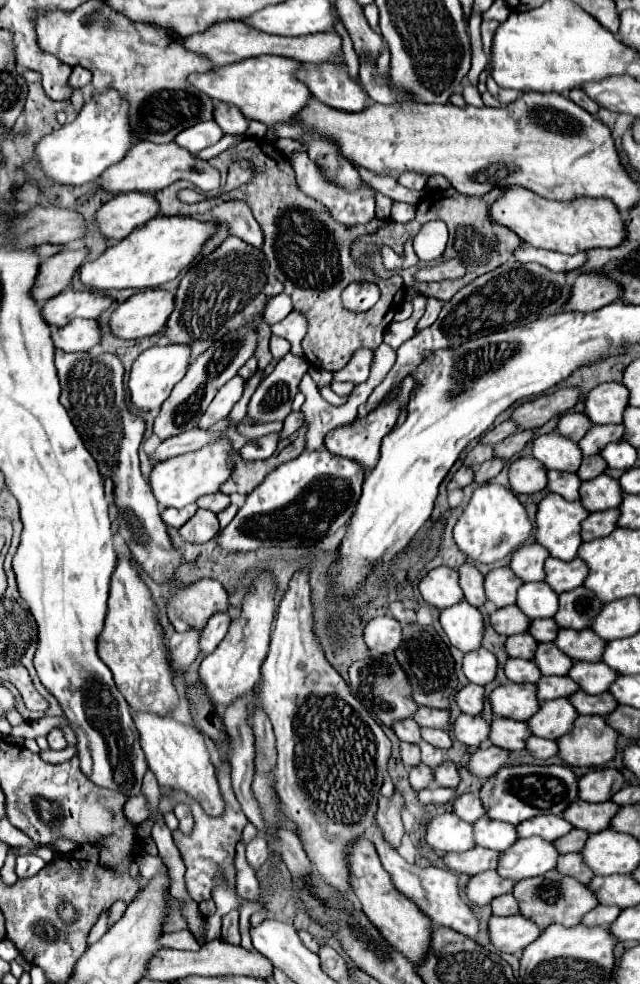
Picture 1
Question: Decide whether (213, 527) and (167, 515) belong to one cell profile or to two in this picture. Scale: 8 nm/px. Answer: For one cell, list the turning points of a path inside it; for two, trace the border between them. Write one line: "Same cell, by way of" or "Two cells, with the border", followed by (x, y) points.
Two cells, with the border (178, 530), (187, 521), (189, 521), (189, 519), (191, 519), (193, 515), (195, 515), (195, 513), (198, 511), (198, 508)

